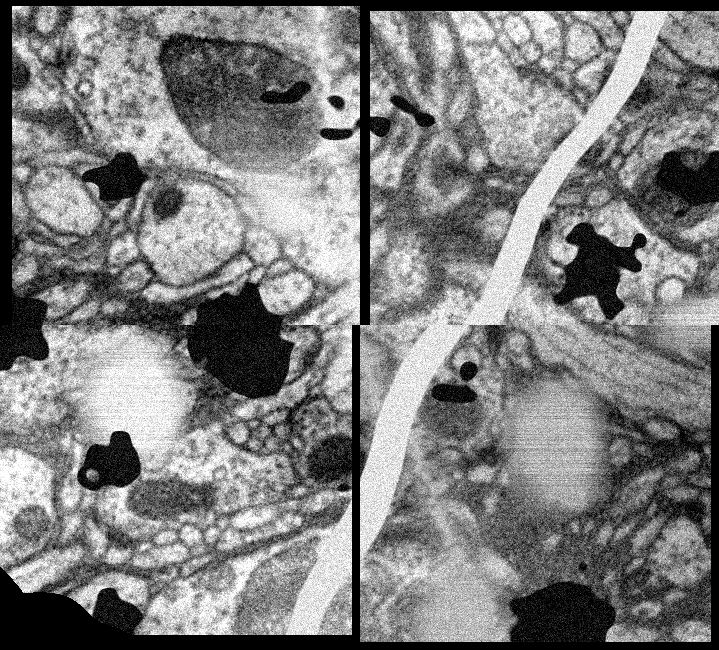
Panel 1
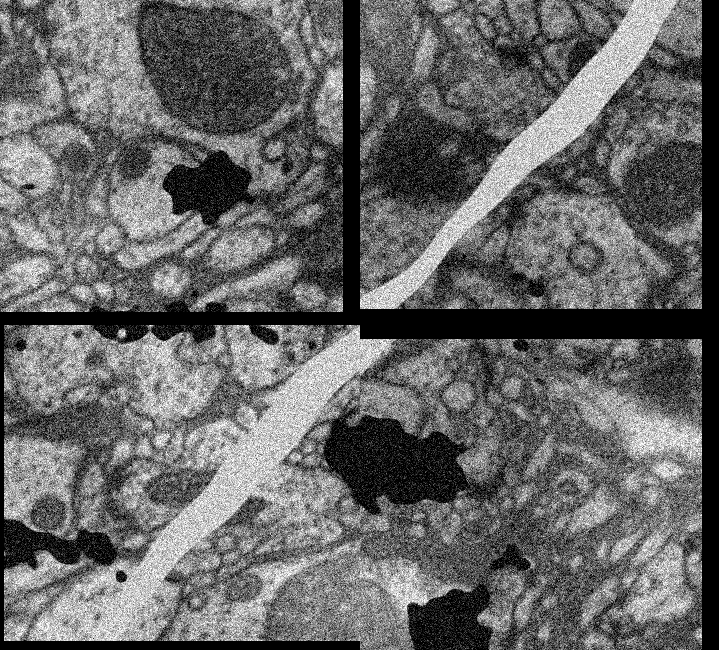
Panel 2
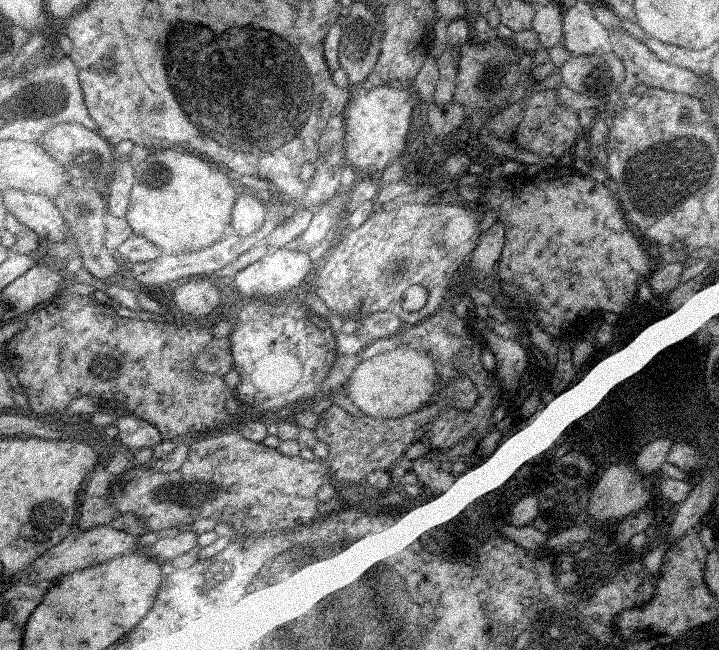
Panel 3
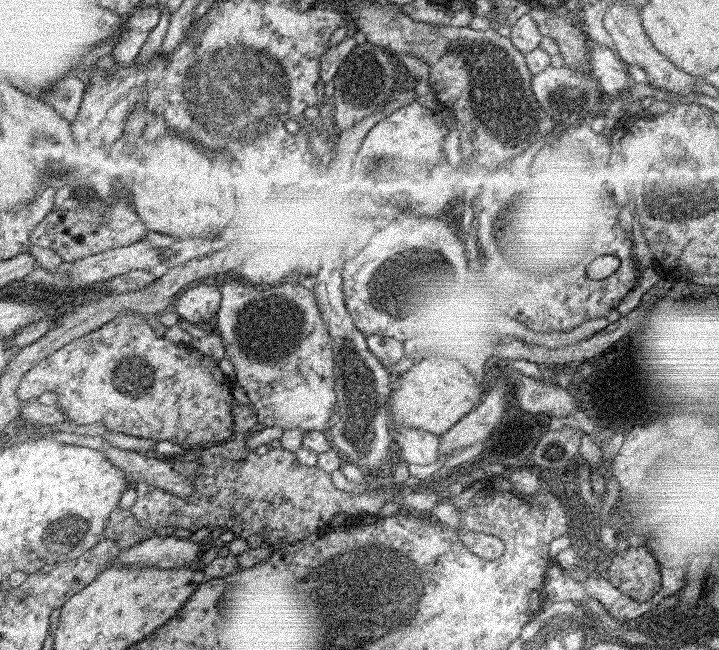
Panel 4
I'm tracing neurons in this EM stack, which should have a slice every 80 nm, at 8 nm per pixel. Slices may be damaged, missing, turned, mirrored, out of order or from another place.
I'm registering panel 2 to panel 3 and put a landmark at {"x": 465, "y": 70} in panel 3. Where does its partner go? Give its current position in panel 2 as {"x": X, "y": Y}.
{"x": 440, "y": 56}

